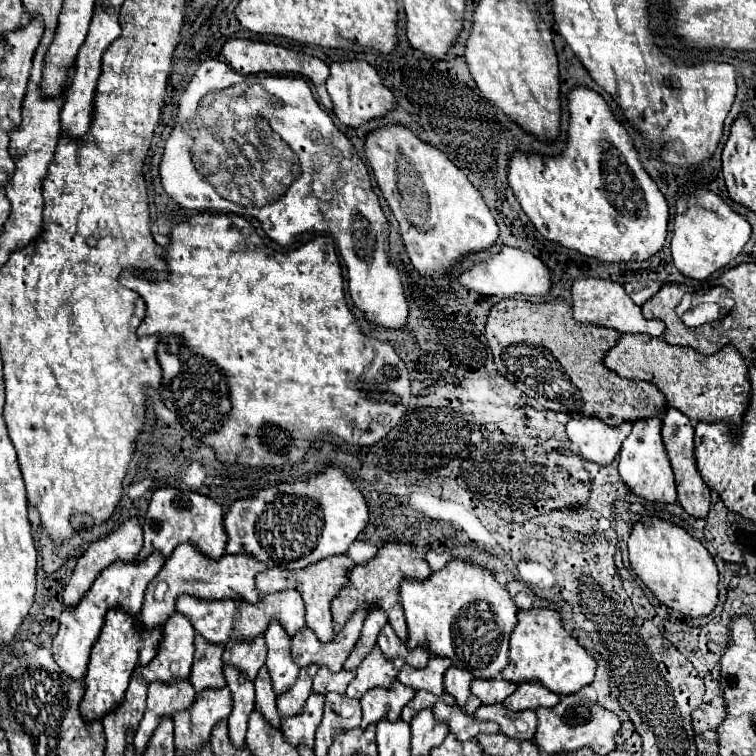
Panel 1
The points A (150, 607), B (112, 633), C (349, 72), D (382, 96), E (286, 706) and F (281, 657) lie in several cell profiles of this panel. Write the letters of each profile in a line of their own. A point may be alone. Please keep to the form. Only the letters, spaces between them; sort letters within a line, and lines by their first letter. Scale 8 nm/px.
A
B
C D
E
F

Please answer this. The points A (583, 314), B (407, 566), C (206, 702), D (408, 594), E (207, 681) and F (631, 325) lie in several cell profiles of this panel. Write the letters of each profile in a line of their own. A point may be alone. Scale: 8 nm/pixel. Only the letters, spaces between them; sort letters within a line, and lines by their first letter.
A F
B
C
D
E

